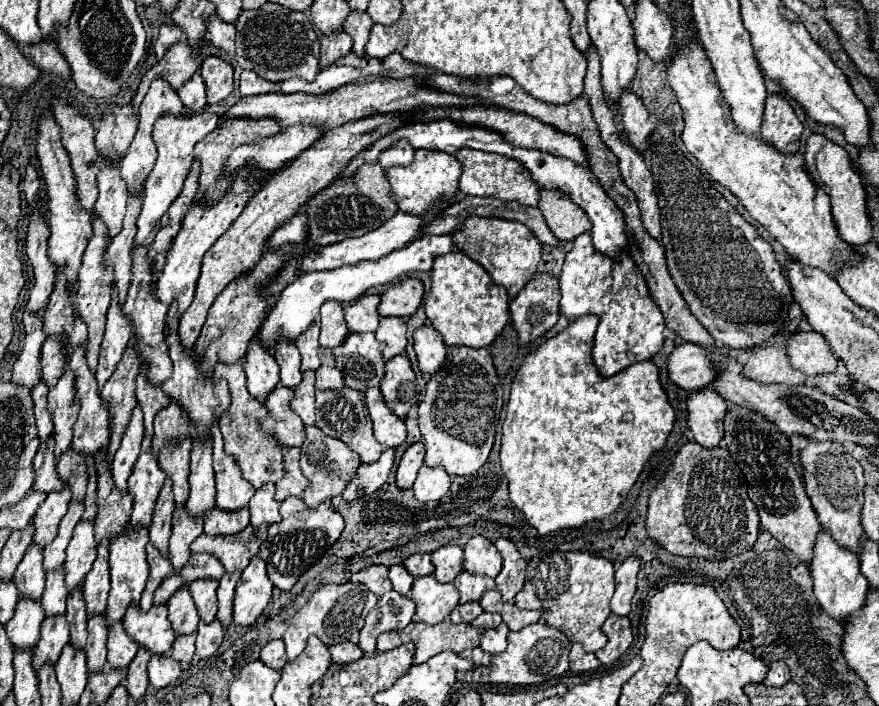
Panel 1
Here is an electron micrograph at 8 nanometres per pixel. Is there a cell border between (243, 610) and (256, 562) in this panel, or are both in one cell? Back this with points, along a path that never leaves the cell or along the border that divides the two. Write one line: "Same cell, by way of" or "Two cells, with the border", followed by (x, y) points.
Same cell, by way of (245, 598), (250, 585), (260, 569)

